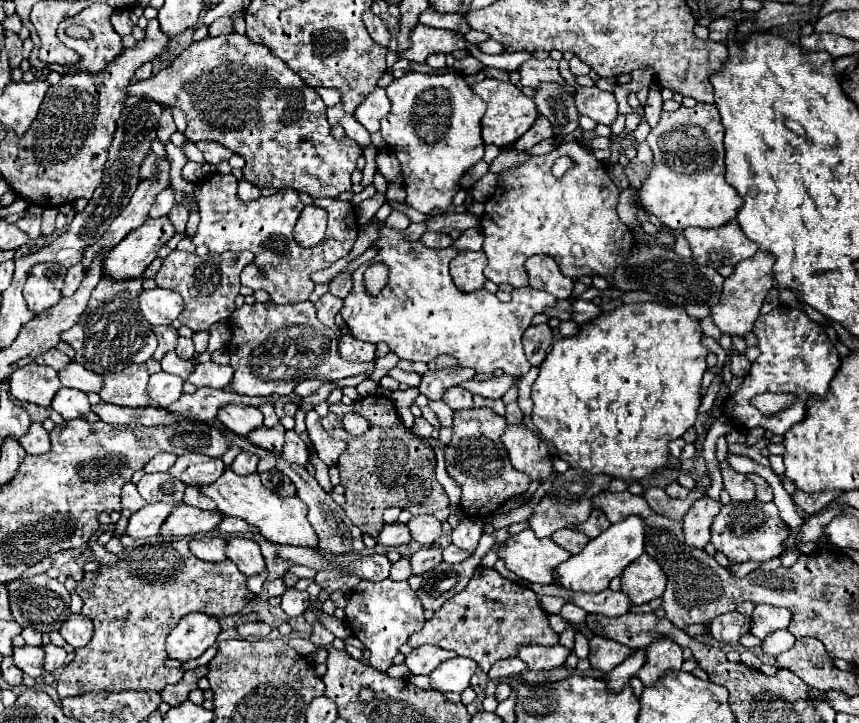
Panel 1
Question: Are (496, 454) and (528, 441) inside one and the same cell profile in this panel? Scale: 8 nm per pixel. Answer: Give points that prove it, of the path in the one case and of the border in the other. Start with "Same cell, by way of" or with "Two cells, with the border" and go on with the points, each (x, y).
Two cells, with the border (508, 427), (501, 436), (501, 442), (503, 442), (504, 447), (507, 449), (511, 466), (519, 472), (527, 474), (530, 481)

